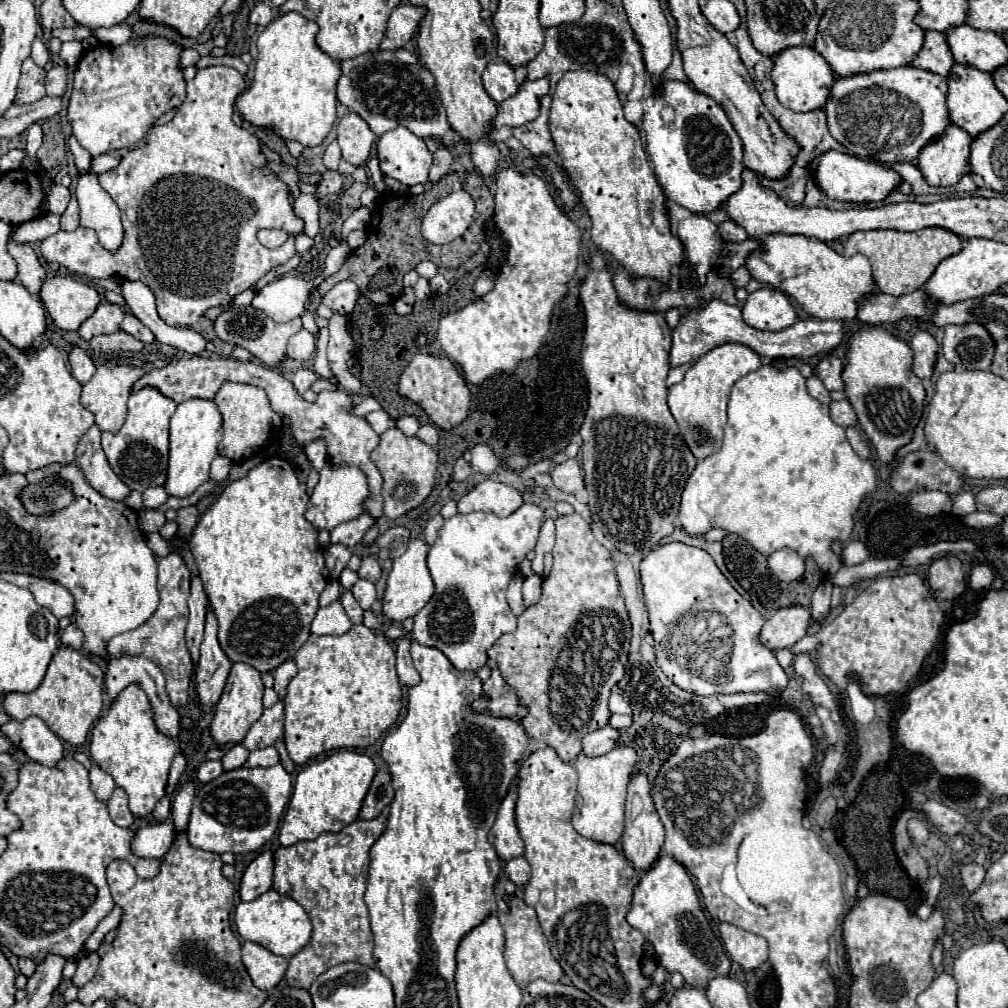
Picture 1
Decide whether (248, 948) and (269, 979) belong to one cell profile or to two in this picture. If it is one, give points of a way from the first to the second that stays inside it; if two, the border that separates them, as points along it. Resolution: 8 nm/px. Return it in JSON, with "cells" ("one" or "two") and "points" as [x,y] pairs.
{"cells":"one","points":[[273,968],[270,978]]}

